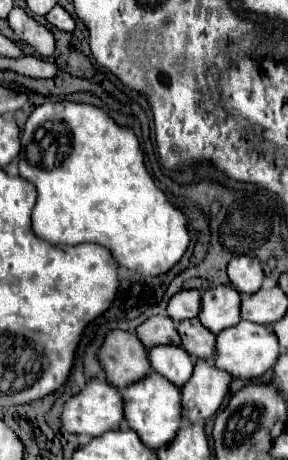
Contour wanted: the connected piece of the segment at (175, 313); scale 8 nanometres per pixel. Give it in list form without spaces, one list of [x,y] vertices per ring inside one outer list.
[[[182,290],[174,294],[168,302],[168,318],[174,322],[196,318],[196,312],[200,312],[200,292],[198,290]]]

